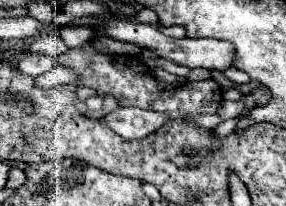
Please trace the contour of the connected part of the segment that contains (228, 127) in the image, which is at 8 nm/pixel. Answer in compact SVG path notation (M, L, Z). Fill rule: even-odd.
M239 118L229 119L221 122L214 130L218 138L224 138L235 131Z

